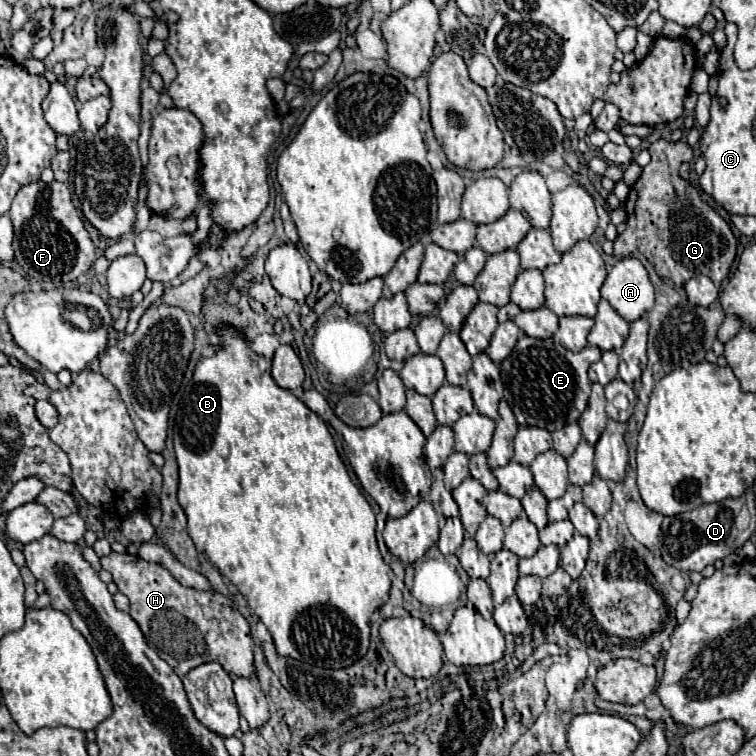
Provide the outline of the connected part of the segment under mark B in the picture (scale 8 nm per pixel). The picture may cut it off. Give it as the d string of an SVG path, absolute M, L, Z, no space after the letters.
M224 328L220 332L222 346L216 352L216 356L200 360L194 378L188 384L180 410L176 414L174 422L174 450L178 458L178 468L180 468L180 480L178 480L178 502L184 508L188 516L188 534L194 540L194 546L202 554L208 556L208 560L222 572L226 580L230 580L238 592L242 592L248 600L248 606L254 610L254 614L266 624L266 628L272 634L276 652L284 658L292 658L298 662L306 662L310 666L318 668L346 668L358 662L370 646L370 616L388 602L388 592L390 592L391 582L394 573L390 566L386 564L384 558L380 556L378 546L376 546L376 518L374 510L364 498L364 494L356 488L356 484L350 480L334 440L328 432L328 426L322 418L318 418L304 402L300 402L290 390L284 390L276 386L274 378L270 376L270 360L258 356L256 352L250 350L246 344L244 336L234 330L234 328Z

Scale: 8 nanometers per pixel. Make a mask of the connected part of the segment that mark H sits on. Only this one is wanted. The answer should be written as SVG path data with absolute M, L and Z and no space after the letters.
M108 554L100 558L102 568L108 570L122 594L130 600L130 616L138 622L148 646L166 660L178 676L188 674L202 662L224 656L234 676L252 676L252 636L246 618L238 612L234 602L214 590L194 590L182 586L166 568L150 564L134 554Z

